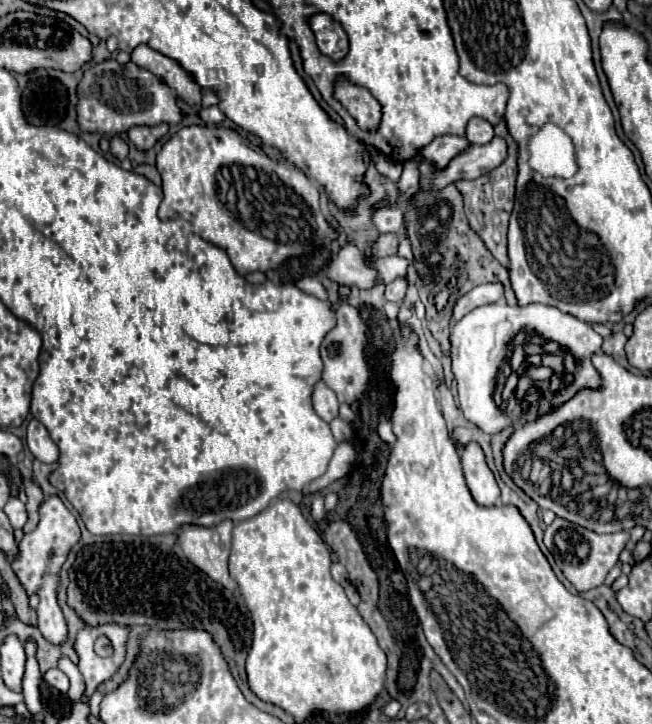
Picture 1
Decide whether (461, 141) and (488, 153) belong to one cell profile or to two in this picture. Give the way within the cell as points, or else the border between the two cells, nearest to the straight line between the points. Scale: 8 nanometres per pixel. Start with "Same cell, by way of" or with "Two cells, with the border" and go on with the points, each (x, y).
Two cells, with the border (433, 169), (445, 171), (445, 168), (448, 168), (449, 164), (458, 155), (461, 155), (461, 152), (468, 151), (470, 144)

